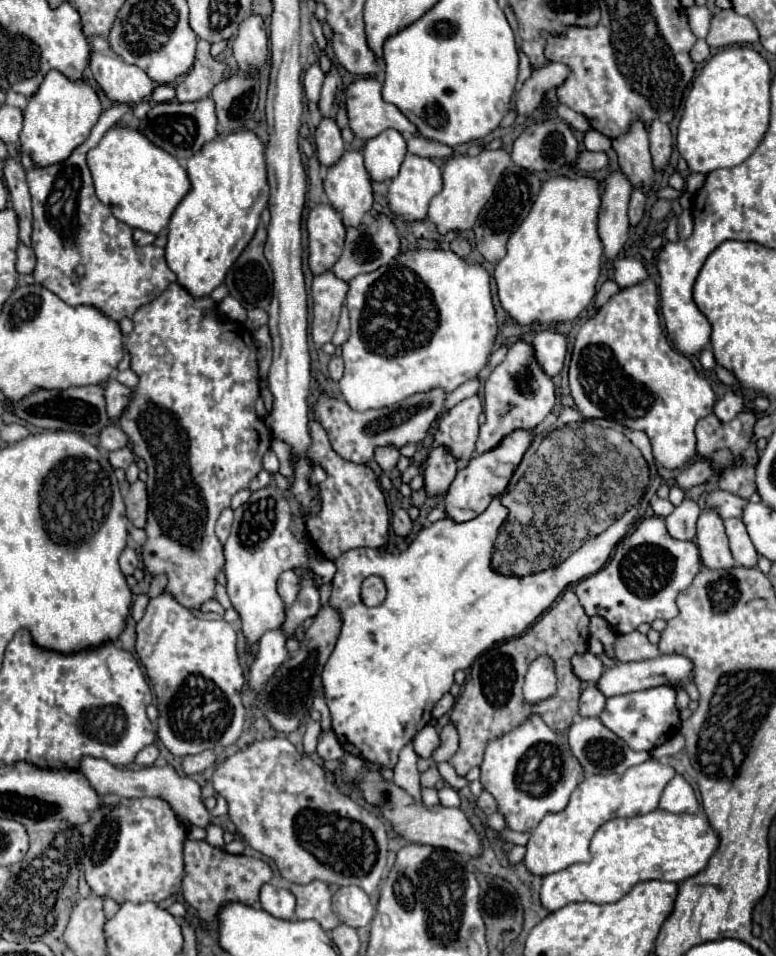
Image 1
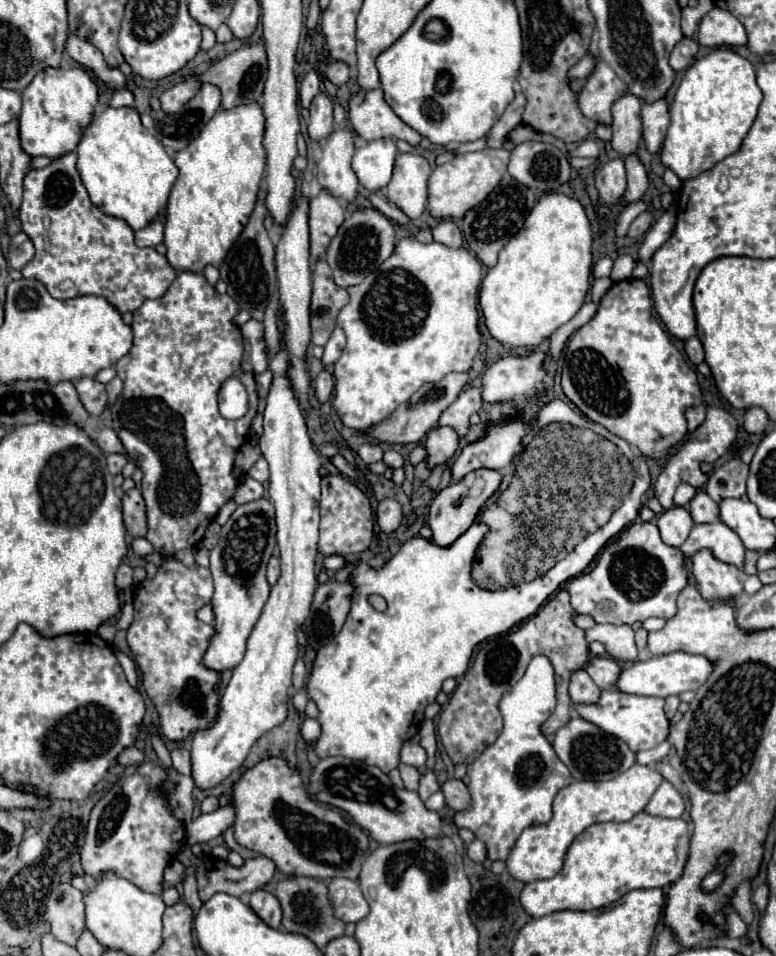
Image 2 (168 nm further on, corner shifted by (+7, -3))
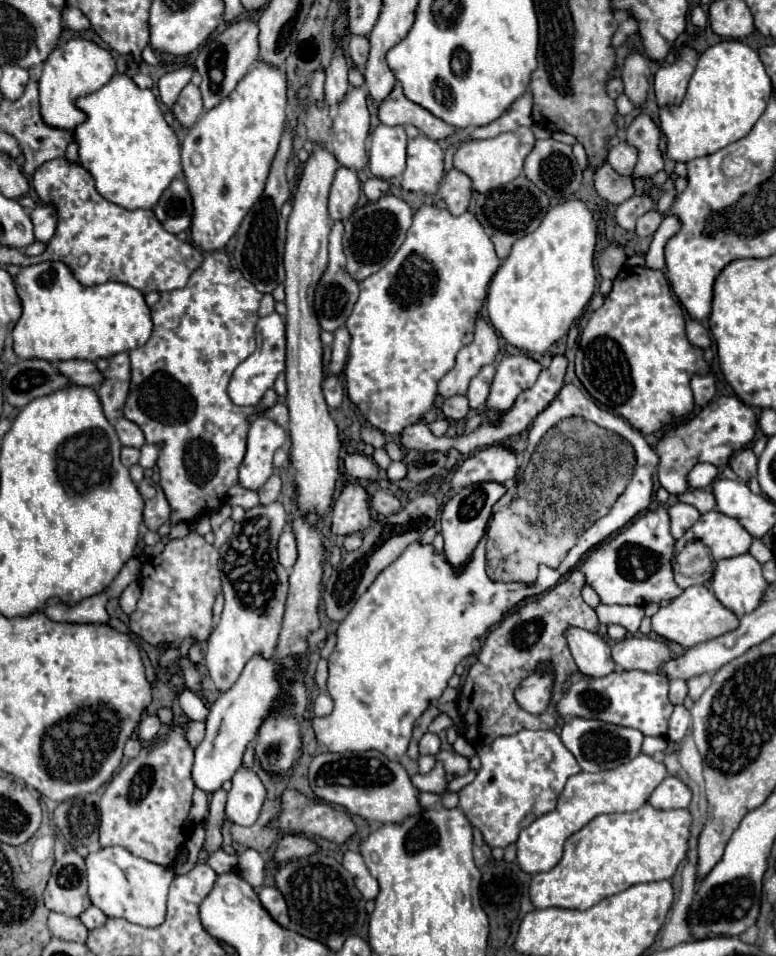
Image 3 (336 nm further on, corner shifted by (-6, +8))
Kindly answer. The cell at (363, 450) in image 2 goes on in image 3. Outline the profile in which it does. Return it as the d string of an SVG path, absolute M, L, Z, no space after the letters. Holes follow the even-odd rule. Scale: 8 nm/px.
M372 426L362 428L362 440L366 444L372 444L374 448L384 448L386 446L386 434L376 430L376 428L372 428Z

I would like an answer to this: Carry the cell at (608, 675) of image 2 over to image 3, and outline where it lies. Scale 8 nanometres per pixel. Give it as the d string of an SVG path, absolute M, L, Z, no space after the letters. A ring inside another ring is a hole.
M628 636L612 644L612 660L622 670L658 672L668 658L672 658L668 646L648 636Z

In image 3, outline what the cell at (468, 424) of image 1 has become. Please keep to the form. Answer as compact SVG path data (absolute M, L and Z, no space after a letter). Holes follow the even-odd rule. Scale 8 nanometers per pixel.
M484 366L480 370L480 374L476 374L472 380L470 380L470 388L468 388L468 402L470 402L470 408L472 410L478 410L486 400L488 400L488 394L490 394L490 384L492 384L492 378L494 378L494 366Z

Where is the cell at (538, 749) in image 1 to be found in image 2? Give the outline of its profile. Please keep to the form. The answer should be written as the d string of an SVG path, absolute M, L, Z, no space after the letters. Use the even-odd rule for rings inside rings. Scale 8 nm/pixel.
M547 657L531 659L525 675L511 687L511 693L499 701L505 727L499 739L489 745L469 767L471 803L465 811L457 811L453 823L467 827L487 847L491 861L505 861L523 829L541 825L551 819L551 803L555 793L567 787L573 777L569 769L555 757L551 743L541 735L541 723L555 709L555 673Z

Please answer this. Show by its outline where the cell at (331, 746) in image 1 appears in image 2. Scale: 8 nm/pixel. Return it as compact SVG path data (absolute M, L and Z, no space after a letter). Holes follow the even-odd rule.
M305 717L303 725L301 725L301 735L303 739L311 745L319 735L321 735L321 725L317 719L311 719L311 717Z

